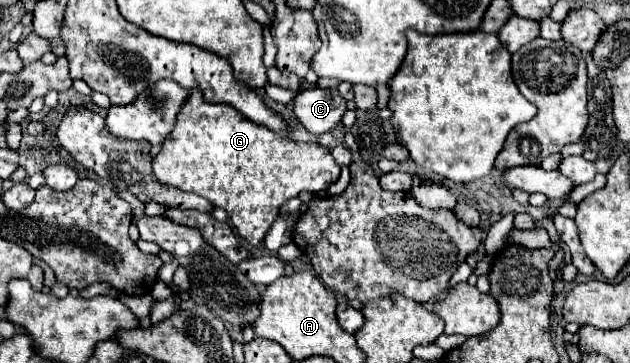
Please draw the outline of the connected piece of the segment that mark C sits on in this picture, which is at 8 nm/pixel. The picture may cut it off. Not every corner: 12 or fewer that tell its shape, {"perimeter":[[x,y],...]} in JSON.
{"perimeter":[[332,89],[294,97],[294,115],[316,135],[334,131],[346,99]]}

